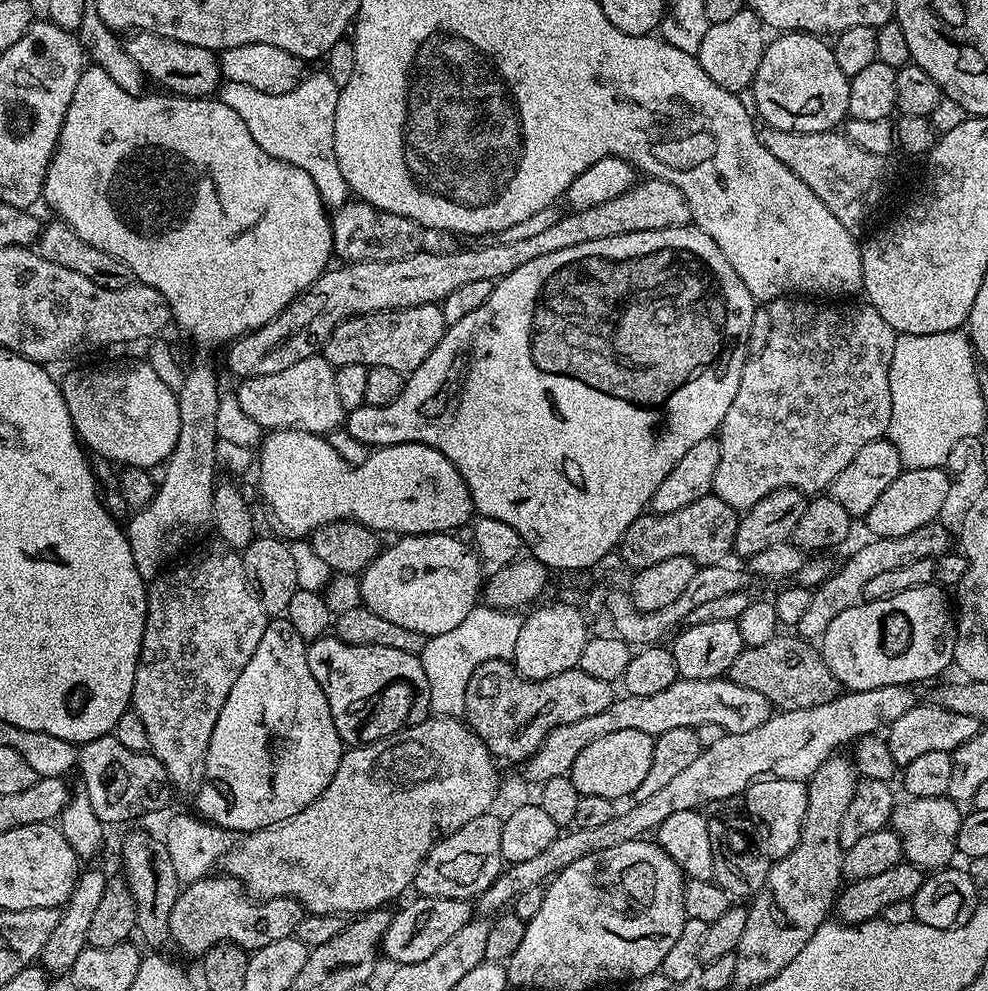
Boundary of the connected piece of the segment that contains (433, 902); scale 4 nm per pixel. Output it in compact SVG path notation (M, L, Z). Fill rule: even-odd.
M417 895L400 913L392 916L390 926L384 935L382 945L383 955L389 956L393 965L413 964L422 962L439 950L445 942L450 942L462 926L474 919L474 904L472 900L455 900L454 898L430 898Z

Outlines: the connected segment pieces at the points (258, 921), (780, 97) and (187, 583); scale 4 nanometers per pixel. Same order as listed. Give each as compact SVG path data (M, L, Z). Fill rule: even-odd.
M209 874L181 887L178 902L174 902L174 910L170 910L170 940L173 945L176 943L188 956L200 958L219 944L233 944L251 954L262 950L262 946L270 946L270 942L282 942L282 938L294 936L298 924L306 915L298 901L285 896L258 900L244 891L244 886L239 880L227 874L219 875Z
M786 32L769 39L750 95L754 112L770 128L791 132L830 132L845 123L850 77L842 74L827 39L810 32Z
M213 542L209 548L183 560L176 562L181 564L173 563L147 585L148 617L130 708L142 718L142 726L146 726L150 737L148 751L162 762L169 785L191 789L201 779L210 734L214 734L214 722L218 722L218 714L222 714L222 706L226 706L226 694L230 694L230 686L238 682L238 674L246 670L246 662L254 655L269 617L265 616L260 599L248 583L244 561L237 549Z

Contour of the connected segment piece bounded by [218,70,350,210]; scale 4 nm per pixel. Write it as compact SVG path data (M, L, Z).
M326 70L313 76L312 73L305 75L294 90L277 96L262 94L262 90L242 86L242 82L224 82L218 89L218 98L223 104L246 122L250 138L274 158L290 162L290 166L298 166L298 170L306 170L306 174L314 178L322 202L332 210L350 200L348 183L342 178L342 170L338 170L338 158L334 154L334 110L338 110L339 97L340 88Z

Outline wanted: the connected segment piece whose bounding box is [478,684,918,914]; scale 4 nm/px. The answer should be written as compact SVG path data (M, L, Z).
M902 684L878 686L878 690L845 691L830 702L822 702L822 706L777 711L769 720L762 722L762 726L746 730L746 734L727 733L715 746L700 751L691 766L686 766L686 770L677 774L663 790L657 790L653 796L646 798L646 802L635 802L625 812L624 809L617 811L616 816L603 826L590 830L568 830L572 832L565 836L564 833L557 835L556 840L542 850L542 854L526 862L507 865L499 878L478 897L479 911L481 908L484 912L496 914L507 909L522 890L530 890L530 886L551 880L557 872L570 866L570 862L578 862L578 858L598 850L610 850L610 846L618 846L622 842L639 840L659 828L666 818L670 818L670 814L678 814L678 810L700 810L711 800L747 793L755 780L811 780L822 762L841 751L840 744L851 745L859 736L879 733L898 722L898 718L902 718L902 714L918 702L918 696L912 692L915 691L911 687Z

